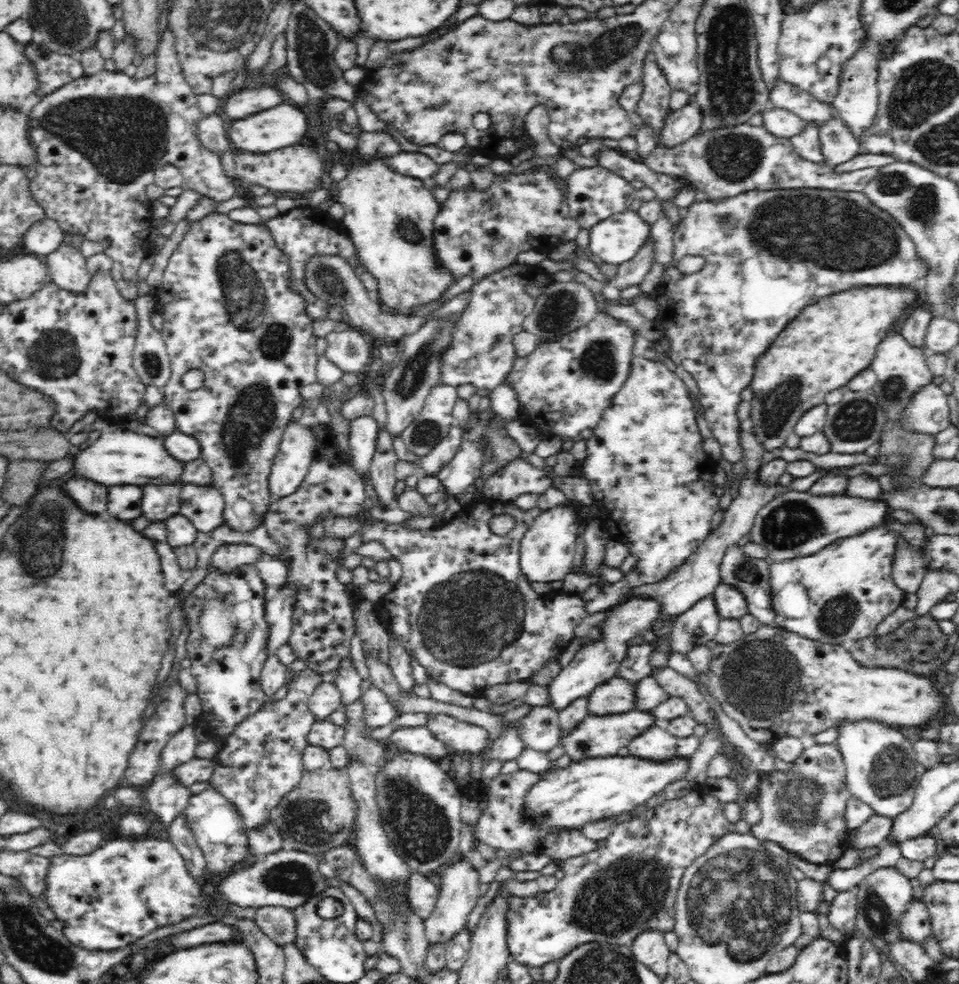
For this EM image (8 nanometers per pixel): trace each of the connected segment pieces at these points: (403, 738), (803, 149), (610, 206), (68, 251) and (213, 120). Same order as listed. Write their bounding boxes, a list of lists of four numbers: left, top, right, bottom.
[[387,726,448,757],[787,119,825,163],[567,165,637,229],[46,243,93,293],[196,114,232,158]]

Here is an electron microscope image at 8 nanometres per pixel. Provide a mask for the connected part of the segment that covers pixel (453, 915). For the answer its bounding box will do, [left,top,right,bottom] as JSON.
[423,857,480,946]

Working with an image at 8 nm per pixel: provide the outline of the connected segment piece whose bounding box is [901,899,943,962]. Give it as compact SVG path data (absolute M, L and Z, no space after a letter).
M918 899L912 901L903 914L901 920L903 938L913 938L924 943L926 952L938 962L942 958L942 953L936 941L930 934L929 916L926 905Z

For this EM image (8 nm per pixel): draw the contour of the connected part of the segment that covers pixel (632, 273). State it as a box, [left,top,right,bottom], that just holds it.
[615,234,656,289]

